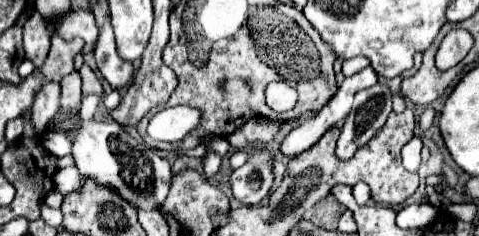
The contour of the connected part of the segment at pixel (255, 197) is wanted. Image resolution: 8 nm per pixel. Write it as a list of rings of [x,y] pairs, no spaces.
[[[251,148],[245,166],[233,170],[231,188],[233,196],[247,206],[259,204],[273,184],[273,154],[265,148]]]

